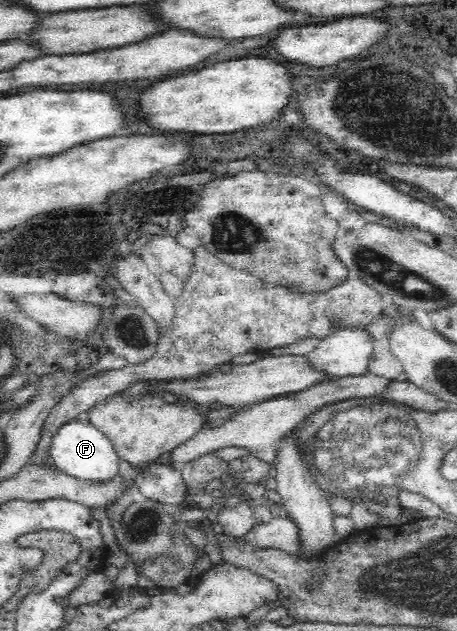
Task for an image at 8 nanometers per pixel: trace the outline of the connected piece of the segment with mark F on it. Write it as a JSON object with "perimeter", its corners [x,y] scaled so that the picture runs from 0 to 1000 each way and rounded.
{"perimeter":[[[162,662],[131,672],[105,704],[118,735],[144,751],[179,761],[236,761],[258,748],[258,729],[243,697],[208,674]]]}

